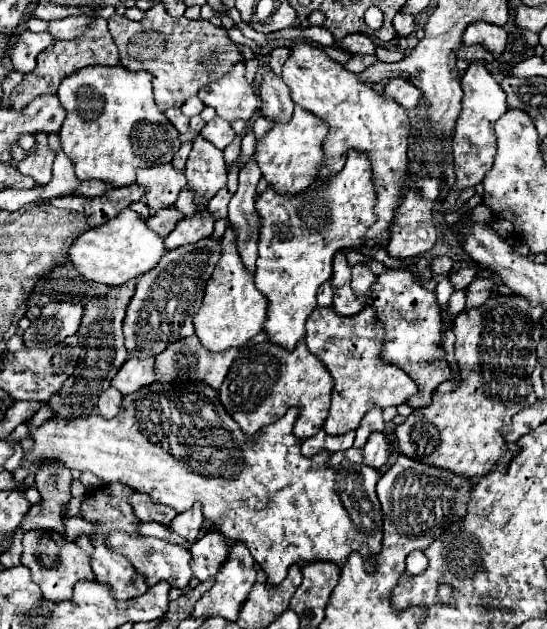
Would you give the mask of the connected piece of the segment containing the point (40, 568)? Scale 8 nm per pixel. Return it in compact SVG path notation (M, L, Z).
M28 531L22 539L24 553L22 553L22 565L26 565L32 571L32 579L38 583L46 599L52 601L64 601L72 597L72 589L80 579L94 579L94 573L90 569L90 557L74 543L62 537L54 531Z

